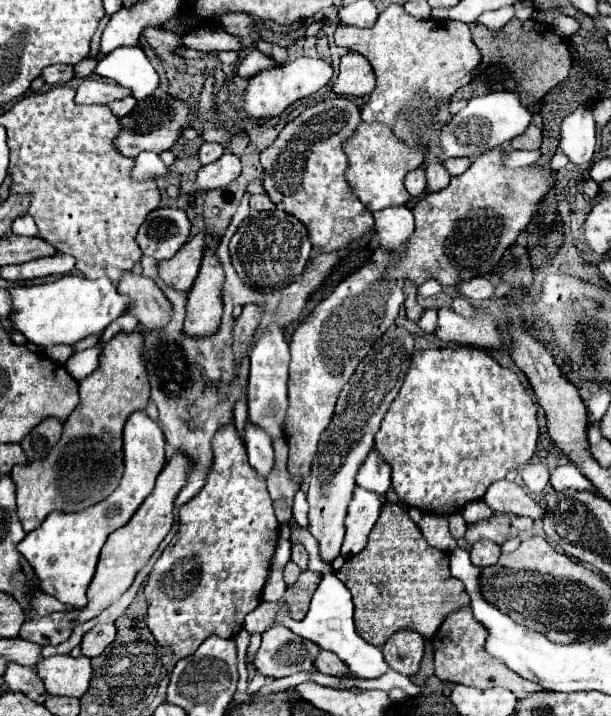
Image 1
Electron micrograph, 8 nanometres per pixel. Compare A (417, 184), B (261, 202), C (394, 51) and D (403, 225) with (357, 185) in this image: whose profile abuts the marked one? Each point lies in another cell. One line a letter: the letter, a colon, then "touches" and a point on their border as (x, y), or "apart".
A: touches (405, 176)
B: apart
C: touches (399, 138)
D: touches (388, 207)

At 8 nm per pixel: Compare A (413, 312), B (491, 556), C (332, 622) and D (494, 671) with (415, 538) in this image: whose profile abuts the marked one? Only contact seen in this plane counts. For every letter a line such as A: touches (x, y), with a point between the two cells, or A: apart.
A: apart
B: apart
C: touches (352, 612)
D: touches (447, 616)

